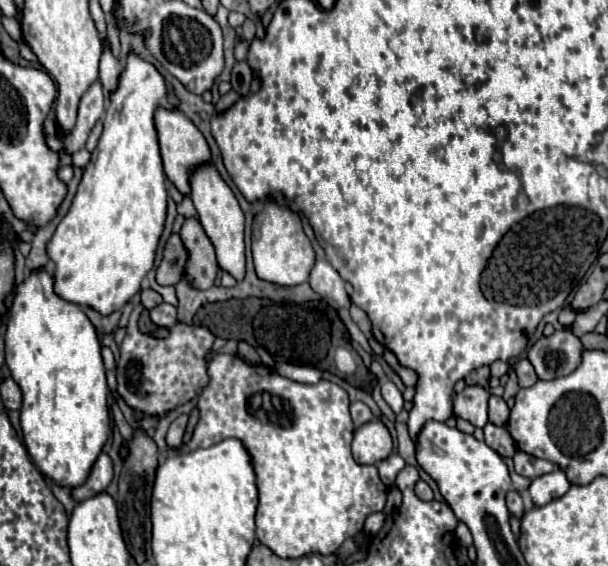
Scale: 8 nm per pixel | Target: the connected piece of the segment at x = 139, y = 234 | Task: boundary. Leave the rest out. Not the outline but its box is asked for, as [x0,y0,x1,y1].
[46,54,174,316]

